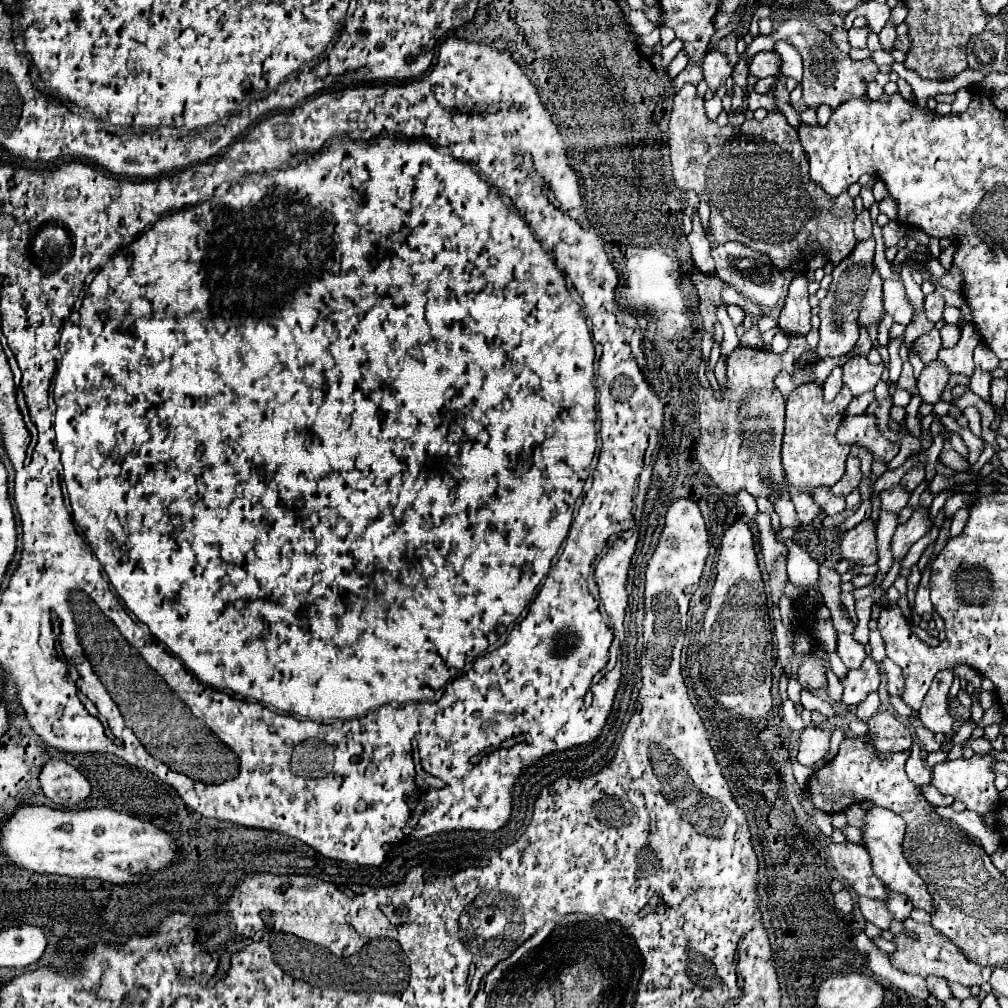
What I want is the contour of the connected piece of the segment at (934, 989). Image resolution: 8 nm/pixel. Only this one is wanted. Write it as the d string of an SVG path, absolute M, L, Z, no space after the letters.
M928 978L926 984L928 984L930 994L934 994L938 1000L944 1002L944 1000L950 1000L952 998L952 992L950 992L948 982L944 978Z

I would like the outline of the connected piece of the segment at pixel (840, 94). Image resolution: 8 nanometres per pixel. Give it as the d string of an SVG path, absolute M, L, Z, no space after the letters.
M802 18L786 20L772 32L772 38L782 38L800 52L804 60L804 78L802 78L804 102L810 108L818 108L820 104L828 104L830 108L836 108L836 104L842 104L852 96L864 96L866 84L874 80L878 74L878 66L870 58L856 62L848 54L836 52L836 48L828 44L828 34L816 28L810 20L802 20Z

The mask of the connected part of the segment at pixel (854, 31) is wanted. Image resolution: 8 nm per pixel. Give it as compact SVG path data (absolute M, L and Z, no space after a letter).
M850 28L848 30L848 42L852 48L866 48L866 36L868 36L866 28Z

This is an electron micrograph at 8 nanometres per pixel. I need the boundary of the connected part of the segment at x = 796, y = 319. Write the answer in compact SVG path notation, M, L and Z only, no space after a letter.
M796 276L790 284L784 308L778 318L778 326L788 336L806 336L810 332L810 304L806 286L806 276Z

